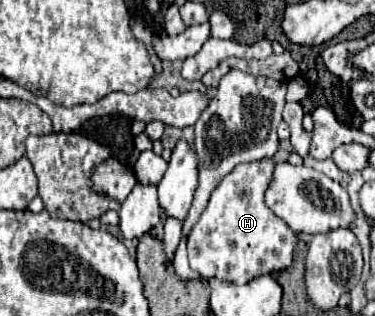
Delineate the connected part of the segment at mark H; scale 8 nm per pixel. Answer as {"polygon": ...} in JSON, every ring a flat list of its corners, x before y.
{"polygon":[[273,158,243,162,213,190,203,211,203,228,193,228,187,244,189,264,201,278,245,284,261,274,279,272,291,266,297,236,265,206,265,190,273,180,273,170]]}

